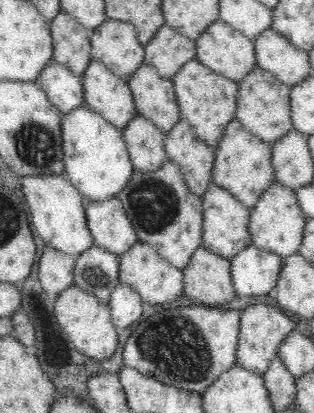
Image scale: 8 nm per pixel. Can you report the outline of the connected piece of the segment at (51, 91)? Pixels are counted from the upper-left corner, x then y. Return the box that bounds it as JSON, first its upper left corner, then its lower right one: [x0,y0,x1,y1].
[36,59,85,113]

